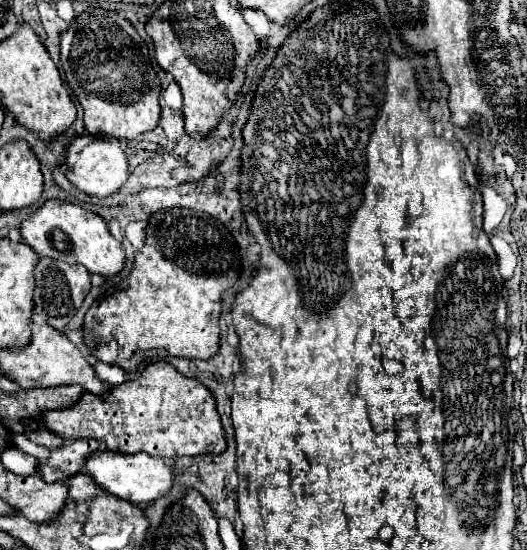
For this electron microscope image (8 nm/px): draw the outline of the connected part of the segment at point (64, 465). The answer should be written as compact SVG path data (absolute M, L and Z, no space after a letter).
M75 439L75 441L65 441L61 447L51 449L51 455L47 463L37 467L37 473L47 481L65 481L69 475L75 475L81 471L81 463L85 461L85 455L89 451L103 451L105 443L97 439Z

